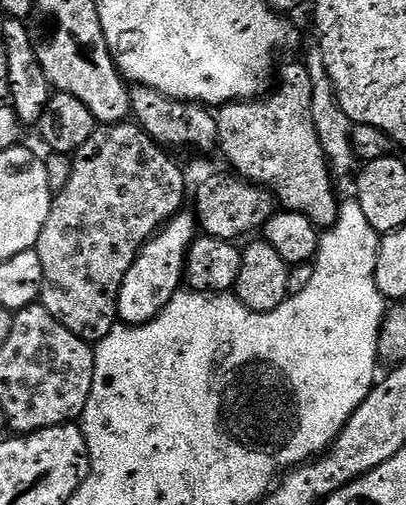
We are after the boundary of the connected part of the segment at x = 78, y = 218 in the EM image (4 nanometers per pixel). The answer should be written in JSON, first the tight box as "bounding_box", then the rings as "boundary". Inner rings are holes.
{"bounding_box":[35,121,187,345],"boundary":[[[109,121],[104,125],[99,125],[95,129],[95,133],[91,133],[91,137],[87,137],[87,142],[74,151],[71,156],[73,168],[69,171],[69,180],[62,185],[53,196],[53,204],[47,213],[47,221],[43,225],[43,233],[39,233],[39,241],[35,250],[39,253],[39,262],[43,265],[43,289],[39,302],[47,309],[47,313],[51,313],[51,317],[55,317],[55,321],[59,321],[63,325],[67,325],[67,329],[71,329],[71,333],[75,333],[75,337],[86,339],[90,345],[96,345],[100,339],[107,337],[107,333],[111,333],[111,329],[117,326],[119,320],[117,318],[117,298],[119,297],[119,289],[123,285],[123,277],[127,277],[127,269],[131,269],[131,265],[135,265],[135,257],[139,257],[139,253],[145,248],[148,239],[153,238],[170,219],[178,218],[182,214],[181,206],[186,206],[187,195],[185,199],[185,175],[181,172],[181,167],[172,159],[170,152],[162,147],[160,143],[153,140],[152,134],[148,130],[145,131],[135,124],[129,123],[133,121]]]}

